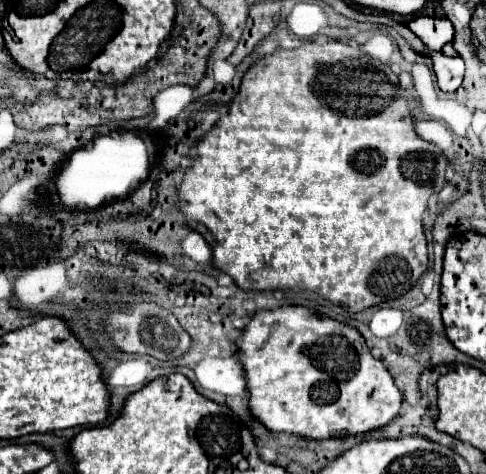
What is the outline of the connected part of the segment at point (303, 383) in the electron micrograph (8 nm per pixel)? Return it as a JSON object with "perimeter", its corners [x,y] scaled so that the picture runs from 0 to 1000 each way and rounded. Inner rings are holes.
{"perimeter":[[[621,646],[531,654],[486,726],[510,797],[514,869],[560,911],[597,911],[646,928],[749,916],[794,899],[823,869],[827,827],[798,776],[761,747],[741,700],[658,658]]]}

